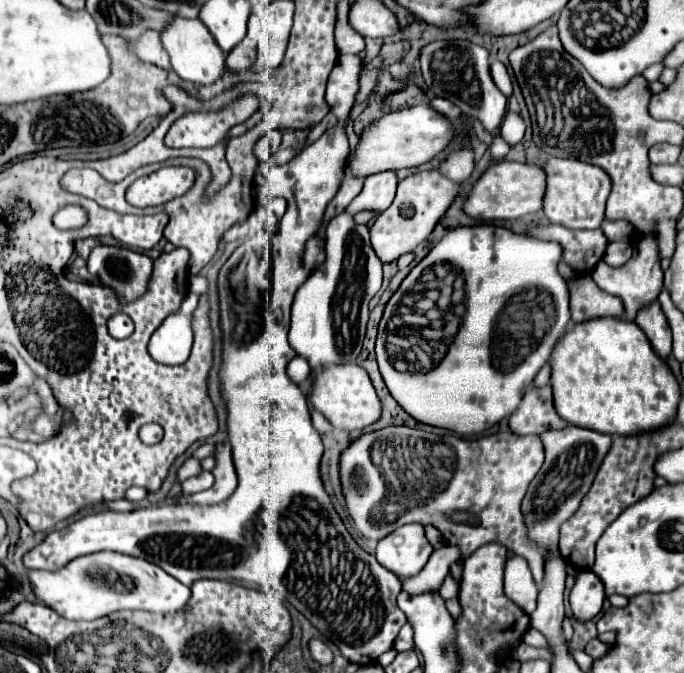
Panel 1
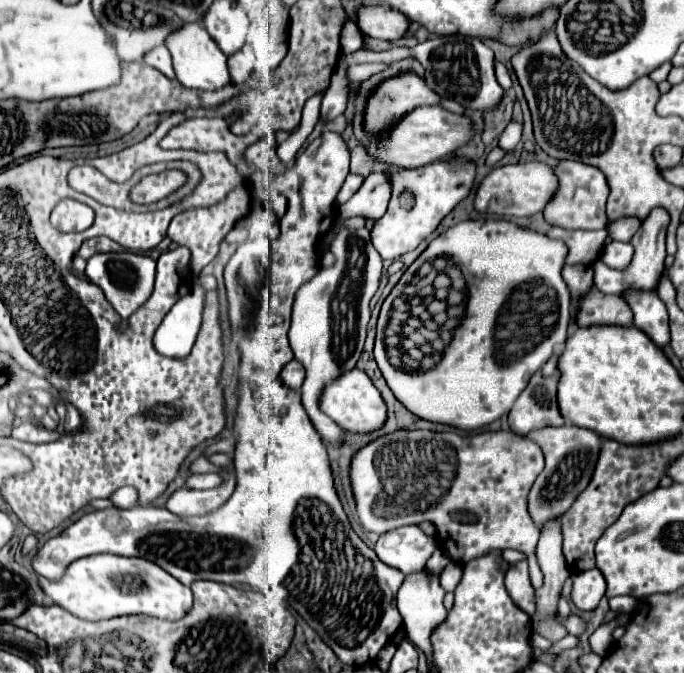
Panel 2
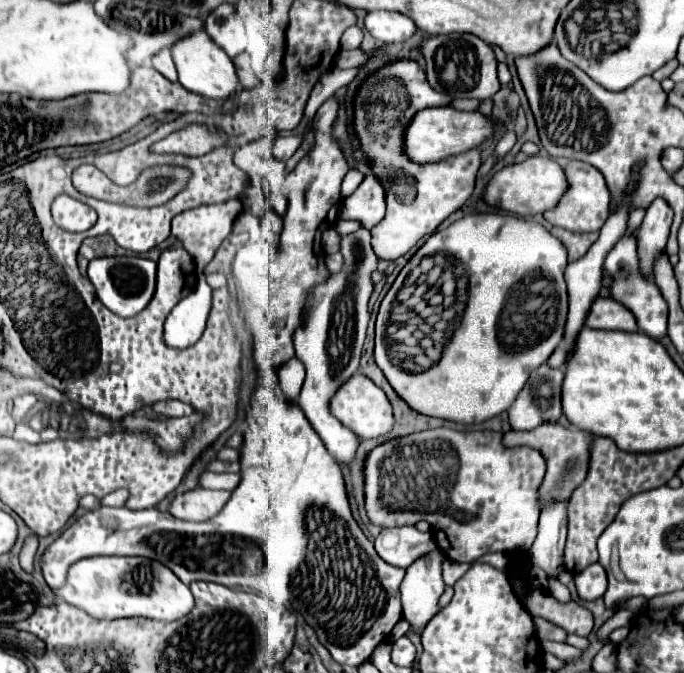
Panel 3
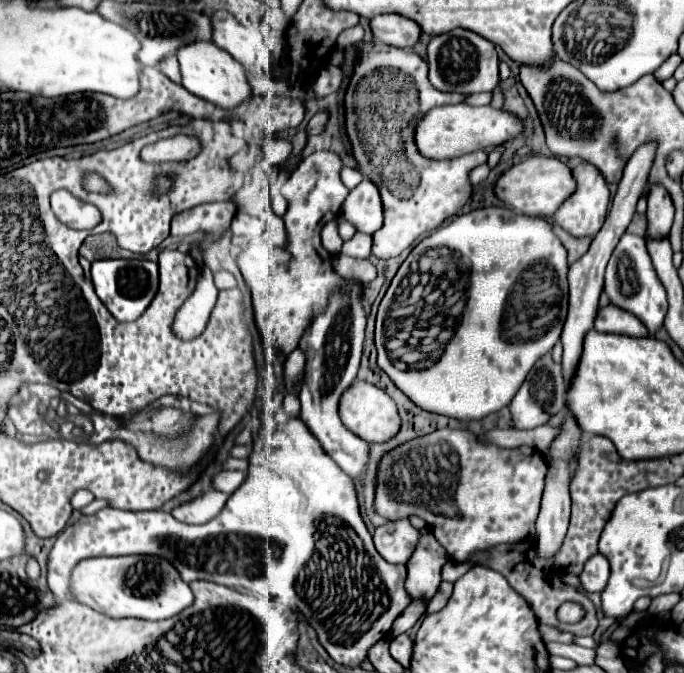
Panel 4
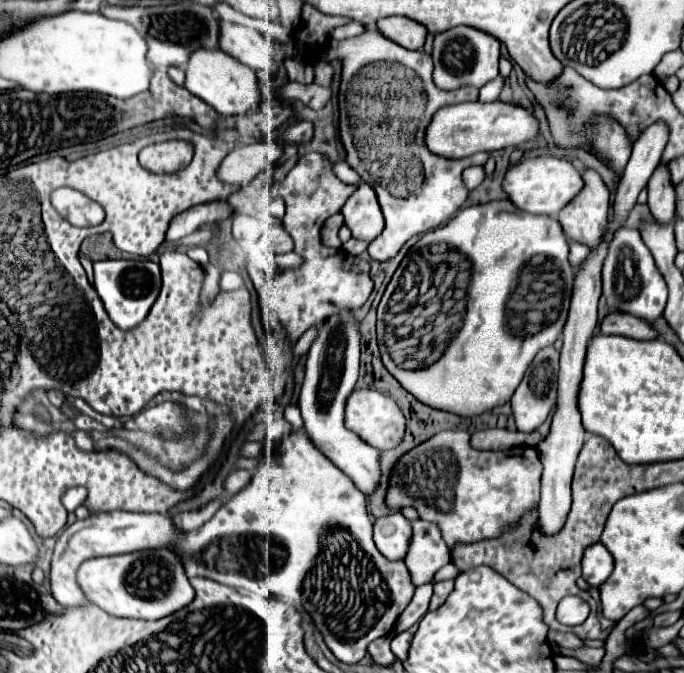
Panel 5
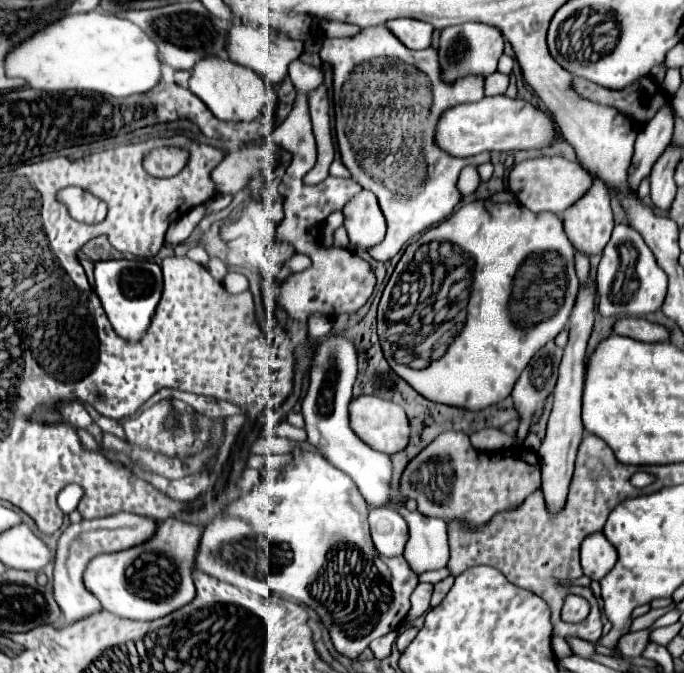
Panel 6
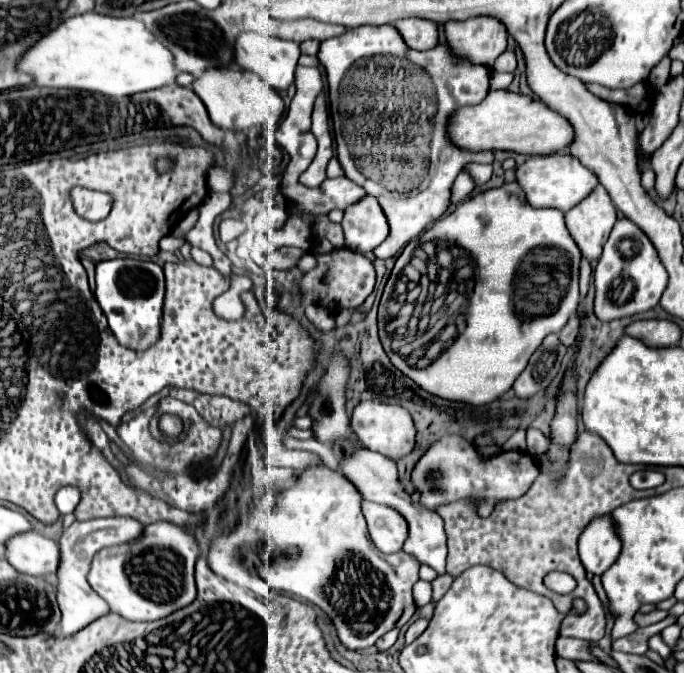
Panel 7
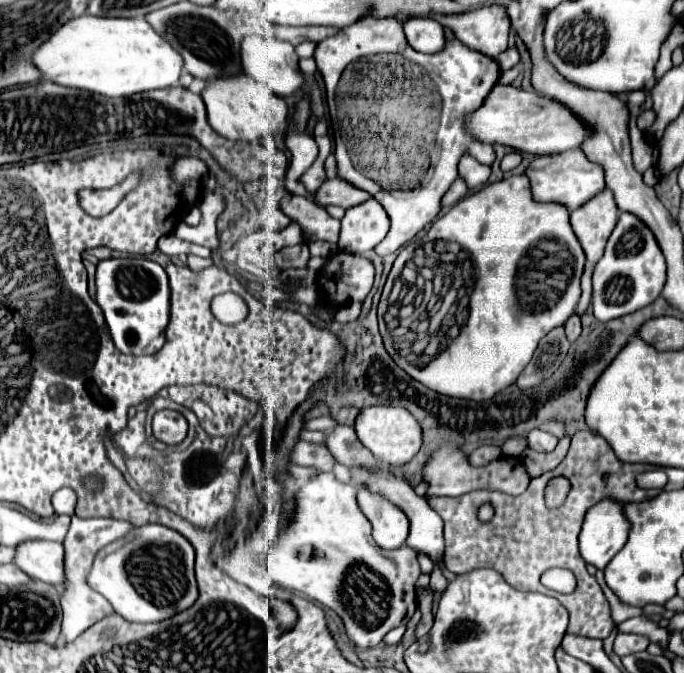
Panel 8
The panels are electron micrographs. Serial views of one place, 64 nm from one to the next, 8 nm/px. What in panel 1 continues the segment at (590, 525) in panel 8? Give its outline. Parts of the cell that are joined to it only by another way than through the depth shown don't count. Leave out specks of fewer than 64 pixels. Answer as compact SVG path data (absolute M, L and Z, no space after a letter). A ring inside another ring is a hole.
M584 570L576 576L576 584L570 592L570 608L572 616L578 622L588 622L596 618L596 614L602 610L604 602L604 584L600 584L600 578L592 574L592 570Z

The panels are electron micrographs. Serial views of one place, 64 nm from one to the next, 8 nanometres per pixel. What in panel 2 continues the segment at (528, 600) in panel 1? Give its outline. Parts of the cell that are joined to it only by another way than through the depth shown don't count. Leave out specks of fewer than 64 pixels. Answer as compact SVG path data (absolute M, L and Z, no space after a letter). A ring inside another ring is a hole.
M520 560L520 562L514 562L508 566L504 584L506 584L510 598L516 602L516 606L520 606L522 610L528 610L528 612L534 610L534 588L528 578L526 560Z

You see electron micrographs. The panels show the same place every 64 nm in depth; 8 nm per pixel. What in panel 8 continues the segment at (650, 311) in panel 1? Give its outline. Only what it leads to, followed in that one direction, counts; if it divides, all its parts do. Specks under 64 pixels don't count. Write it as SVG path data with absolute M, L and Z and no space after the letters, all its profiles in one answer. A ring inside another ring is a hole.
M628 212L620 214L618 224L608 238L604 256L594 268L592 284L594 284L594 294L592 294L594 316L600 322L610 322L630 312L642 310L660 296L666 284L664 256L660 254L660 248L652 232L648 232L648 228L644 228L644 224L636 220L636 216Z

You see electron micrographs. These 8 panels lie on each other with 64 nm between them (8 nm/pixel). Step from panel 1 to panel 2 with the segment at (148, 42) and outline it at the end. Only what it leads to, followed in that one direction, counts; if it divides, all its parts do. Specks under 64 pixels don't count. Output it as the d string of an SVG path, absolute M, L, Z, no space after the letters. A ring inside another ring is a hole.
M156 46L156 48L152 48L150 52L146 52L146 54L144 54L144 62L150 64L150 66L154 66L154 68L160 70L162 74L166 74L168 78L176 78L174 70L172 70L172 60L170 60L168 50L166 50L164 46Z

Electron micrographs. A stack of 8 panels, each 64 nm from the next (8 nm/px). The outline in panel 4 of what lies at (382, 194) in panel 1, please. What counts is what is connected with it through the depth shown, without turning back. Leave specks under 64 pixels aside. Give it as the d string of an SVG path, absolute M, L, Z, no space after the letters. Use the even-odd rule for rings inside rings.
M364 178L346 198L342 216L356 226L356 230L374 234L382 226L380 192L370 178Z

